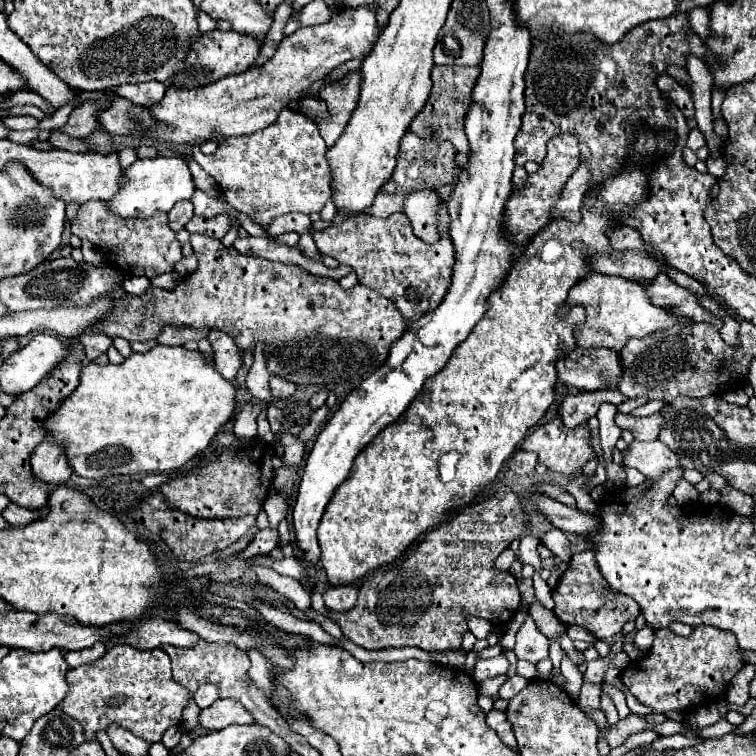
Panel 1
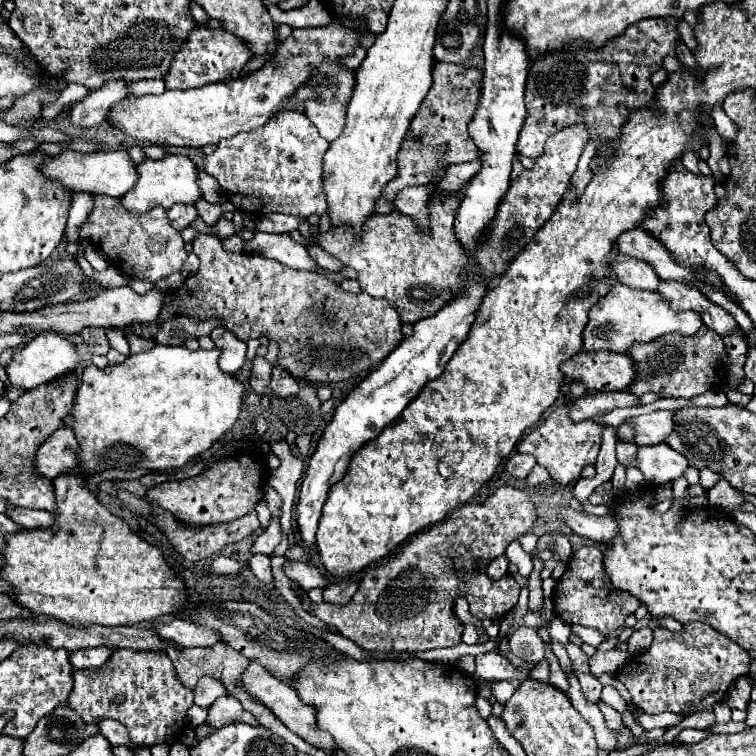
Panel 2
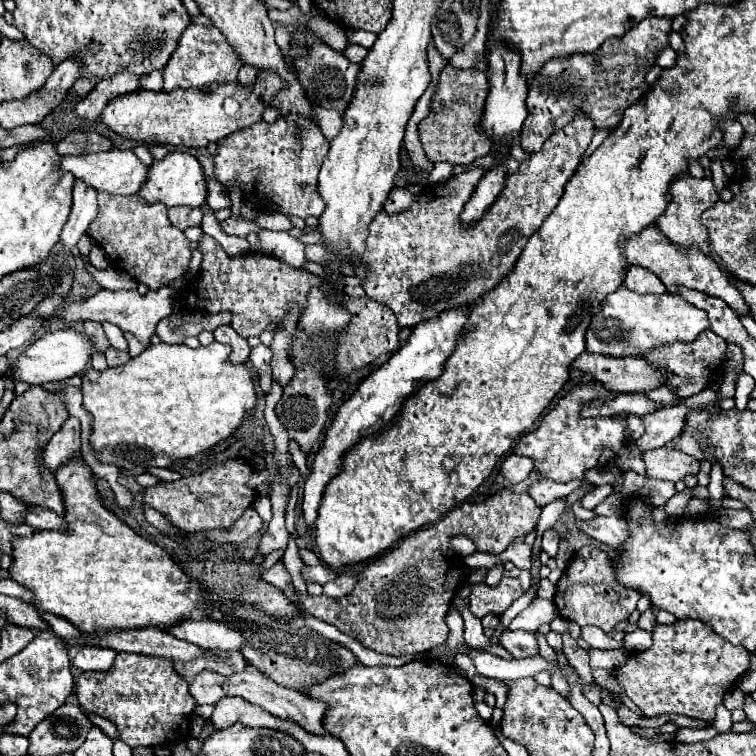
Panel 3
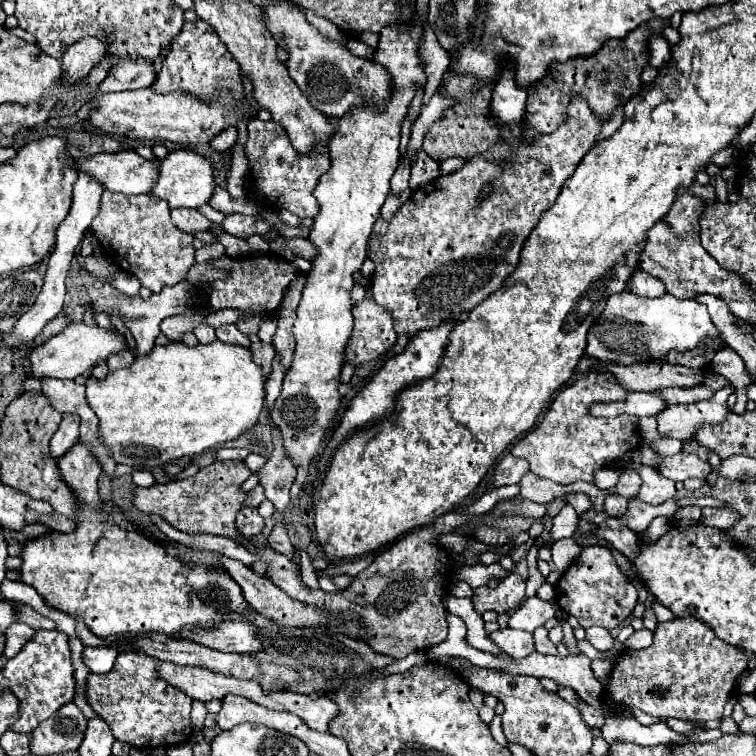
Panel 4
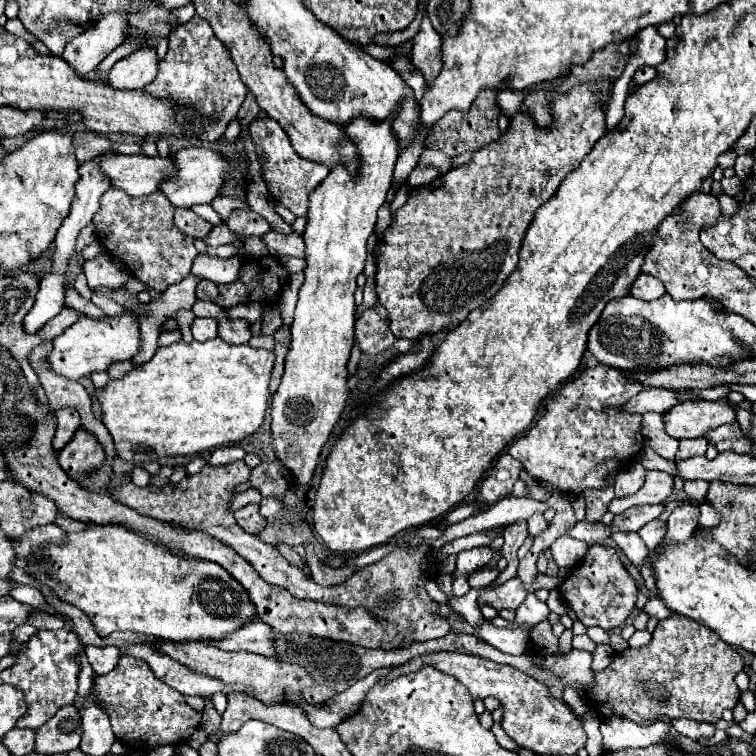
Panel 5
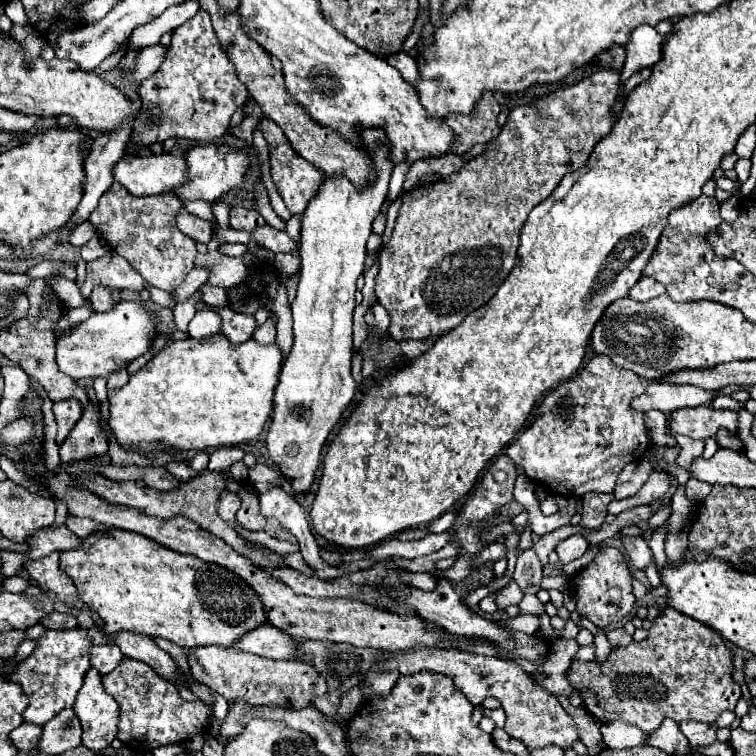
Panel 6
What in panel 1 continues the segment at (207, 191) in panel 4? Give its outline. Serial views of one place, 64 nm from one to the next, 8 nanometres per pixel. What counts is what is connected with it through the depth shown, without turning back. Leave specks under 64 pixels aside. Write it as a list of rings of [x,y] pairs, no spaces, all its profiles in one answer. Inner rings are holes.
[[[172,156],[172,158],[152,158],[152,160],[136,160],[130,168],[124,172],[124,182],[120,188],[120,194],[116,198],[108,200],[106,204],[110,210],[122,218],[150,218],[156,210],[168,212],[178,200],[192,200],[196,192],[188,162],[184,158]]]

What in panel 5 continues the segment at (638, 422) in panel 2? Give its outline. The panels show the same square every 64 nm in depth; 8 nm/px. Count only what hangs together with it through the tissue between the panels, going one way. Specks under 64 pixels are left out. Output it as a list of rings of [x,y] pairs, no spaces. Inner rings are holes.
[[[726,398],[718,402],[684,402],[664,414],[666,432],[672,438],[702,438],[722,424],[736,422],[736,412],[726,406]]]

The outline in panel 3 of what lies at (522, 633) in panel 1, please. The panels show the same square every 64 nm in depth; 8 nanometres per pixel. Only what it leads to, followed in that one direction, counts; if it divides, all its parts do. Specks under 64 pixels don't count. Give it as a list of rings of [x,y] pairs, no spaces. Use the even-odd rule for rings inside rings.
[[[506,630],[500,634],[500,646],[504,646],[514,658],[528,658],[538,652],[538,644],[534,634],[526,630]]]

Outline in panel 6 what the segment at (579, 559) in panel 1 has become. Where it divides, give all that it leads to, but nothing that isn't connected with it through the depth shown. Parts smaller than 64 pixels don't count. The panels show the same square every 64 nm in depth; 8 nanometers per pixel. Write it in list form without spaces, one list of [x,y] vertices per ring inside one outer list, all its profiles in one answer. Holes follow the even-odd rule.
[[[606,546],[600,554],[574,578],[574,594],[578,596],[578,612],[592,620],[598,628],[606,628],[610,624],[626,618],[636,602],[630,584],[630,570],[624,560],[624,554],[618,548]]]

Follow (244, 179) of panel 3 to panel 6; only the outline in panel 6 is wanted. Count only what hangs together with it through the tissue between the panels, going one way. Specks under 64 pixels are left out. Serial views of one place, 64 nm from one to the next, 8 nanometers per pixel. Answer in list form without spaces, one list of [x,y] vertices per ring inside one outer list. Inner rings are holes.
[[[264,118],[260,122],[260,130],[264,132],[264,138],[268,142],[268,148],[270,148],[270,166],[272,166],[272,180],[286,204],[286,208],[292,212],[292,214],[302,214],[308,206],[308,202],[316,196],[318,192],[318,182],[320,178],[324,176],[322,170],[318,168],[312,168],[310,162],[306,162],[304,158],[300,158],[288,144],[288,140],[284,138],[282,130],[268,118]]]

